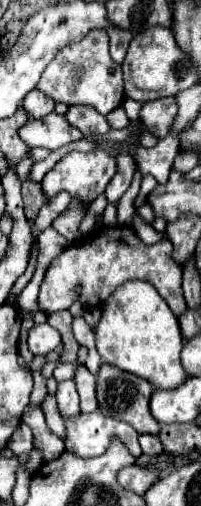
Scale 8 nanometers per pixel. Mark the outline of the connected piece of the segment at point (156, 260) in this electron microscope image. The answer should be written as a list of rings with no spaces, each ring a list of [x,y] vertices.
[[[101,227],[95,235],[69,245],[47,269],[43,289],[39,291],[39,307],[43,313],[69,309],[75,301],[83,307],[99,307],[125,281],[149,281],[167,301],[171,311],[179,317],[185,311],[185,297],[181,289],[181,265],[173,259],[171,243],[145,245],[131,227]]]

